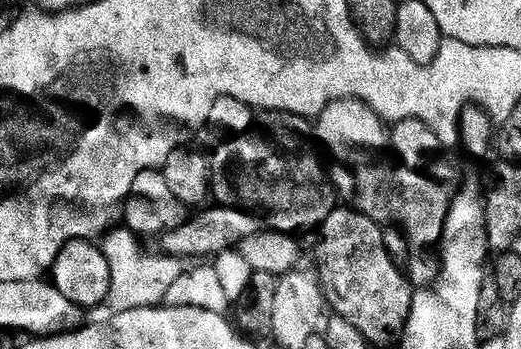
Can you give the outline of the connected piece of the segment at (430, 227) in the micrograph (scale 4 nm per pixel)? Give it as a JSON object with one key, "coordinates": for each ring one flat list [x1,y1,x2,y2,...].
{"coordinates":[[341,163,342,165,338,165,335,167,335,169,331,168,329,170,330,175,330,181,334,185,334,191,338,194,339,198,346,199,346,197,350,197,350,201,348,201,349,208,352,208,356,210,357,213,363,213,365,217,368,219,372,219,373,221,381,223,383,226,397,226,398,229,403,231,408,243,409,243,409,249,410,249,410,257,408,259,408,265,406,268,406,277,407,280,410,281,412,285,414,285,415,288,425,288,433,284,435,278,438,277,438,271,440,268,439,260,436,258,435,252,434,255,432,253,432,248,434,250,437,248,437,245,439,242,441,242,442,239,442,227,444,223,446,222,446,215,448,211,450,210,450,202,452,200,452,191,457,190,460,185,460,180,458,181,458,173,456,170,453,169,450,165,438,165,434,169,434,174,429,177,428,174,422,173,426,171,419,171,417,168,411,167,409,165,404,165,401,163,393,163,394,165,366,165,367,163,362,163,357,166,358,169,353,173,351,166,346,163]]}

